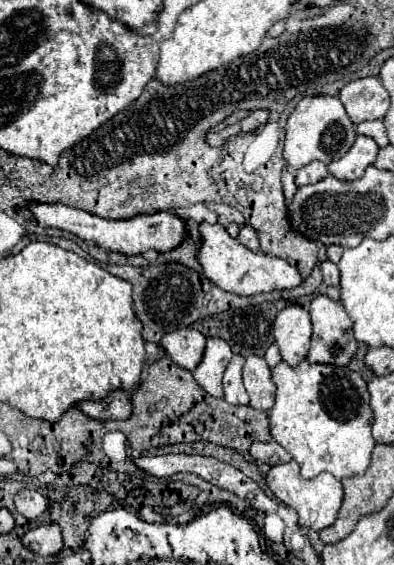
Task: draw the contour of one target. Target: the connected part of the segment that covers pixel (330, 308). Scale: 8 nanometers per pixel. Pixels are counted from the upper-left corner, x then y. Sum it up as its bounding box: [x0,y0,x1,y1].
[308,295,356,365]

